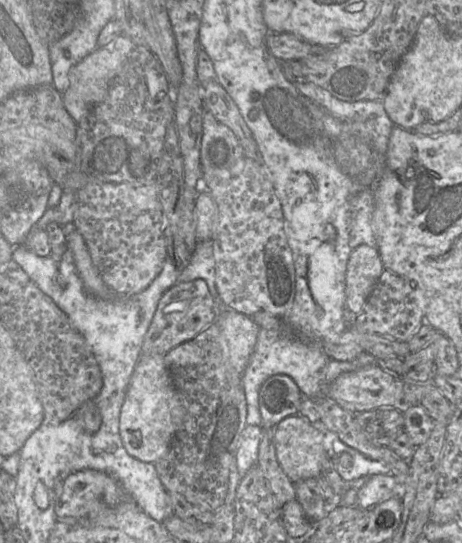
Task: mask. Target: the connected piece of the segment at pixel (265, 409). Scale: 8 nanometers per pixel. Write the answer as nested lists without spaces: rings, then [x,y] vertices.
[[[288,375],[269,377],[259,390],[261,427],[272,428],[285,418],[298,415],[303,398],[297,384]]]

